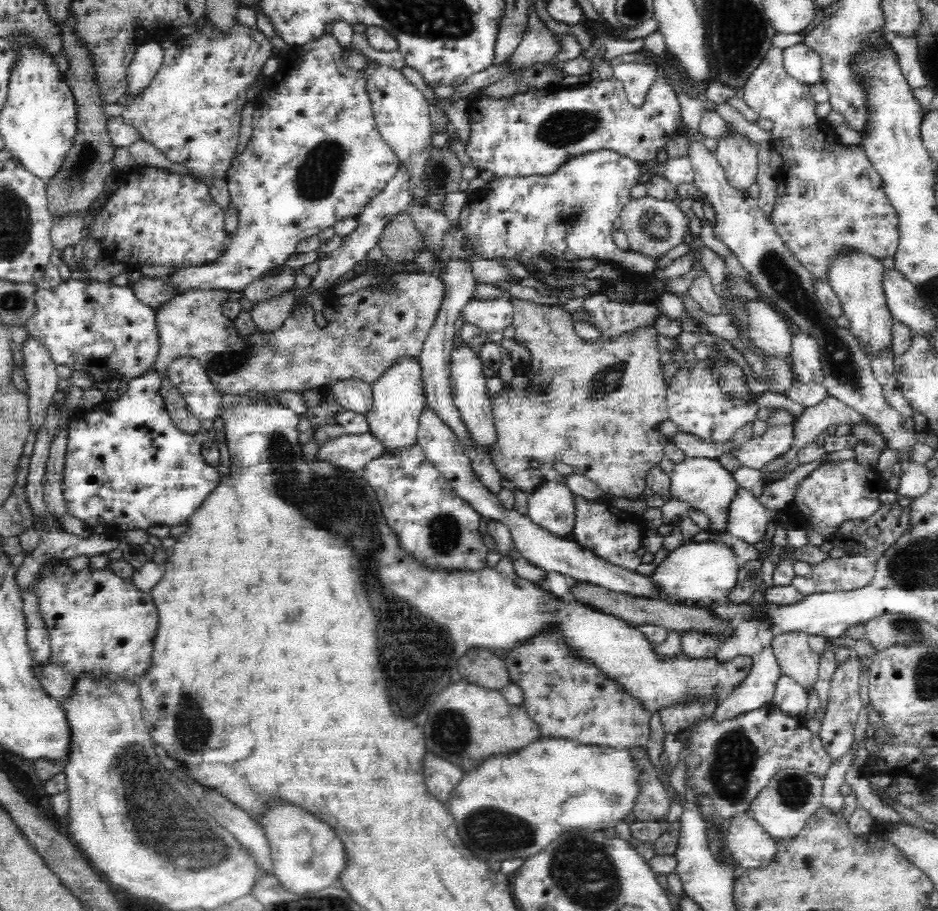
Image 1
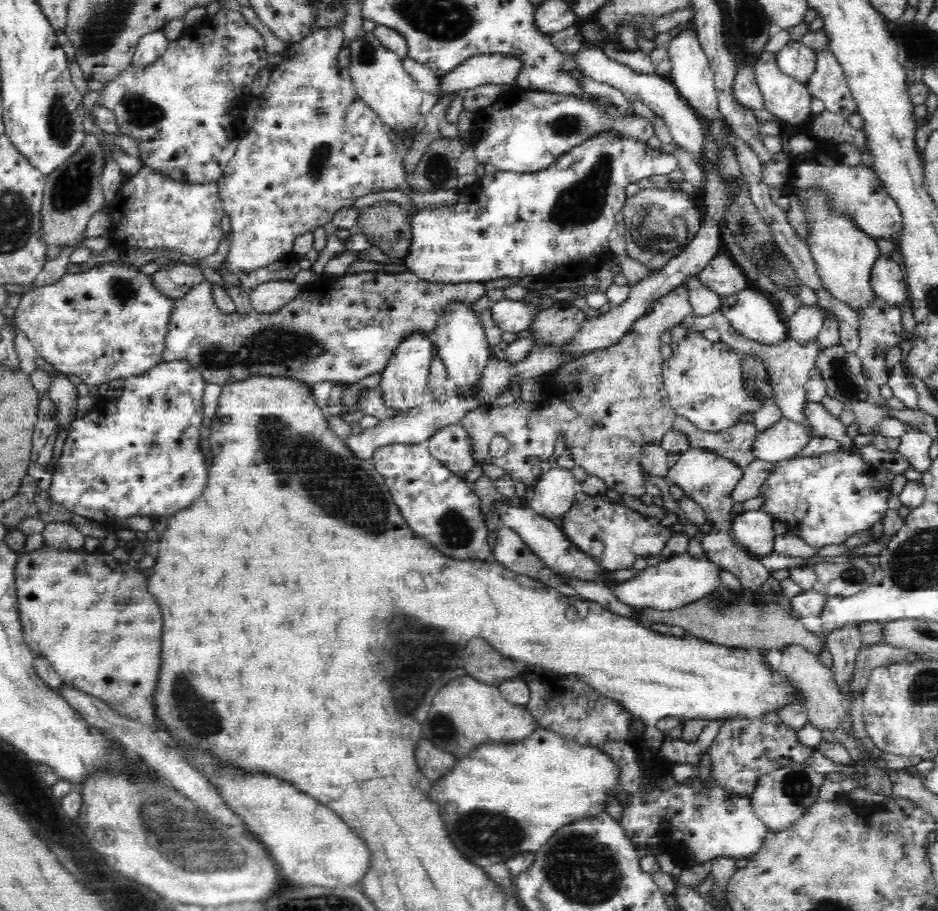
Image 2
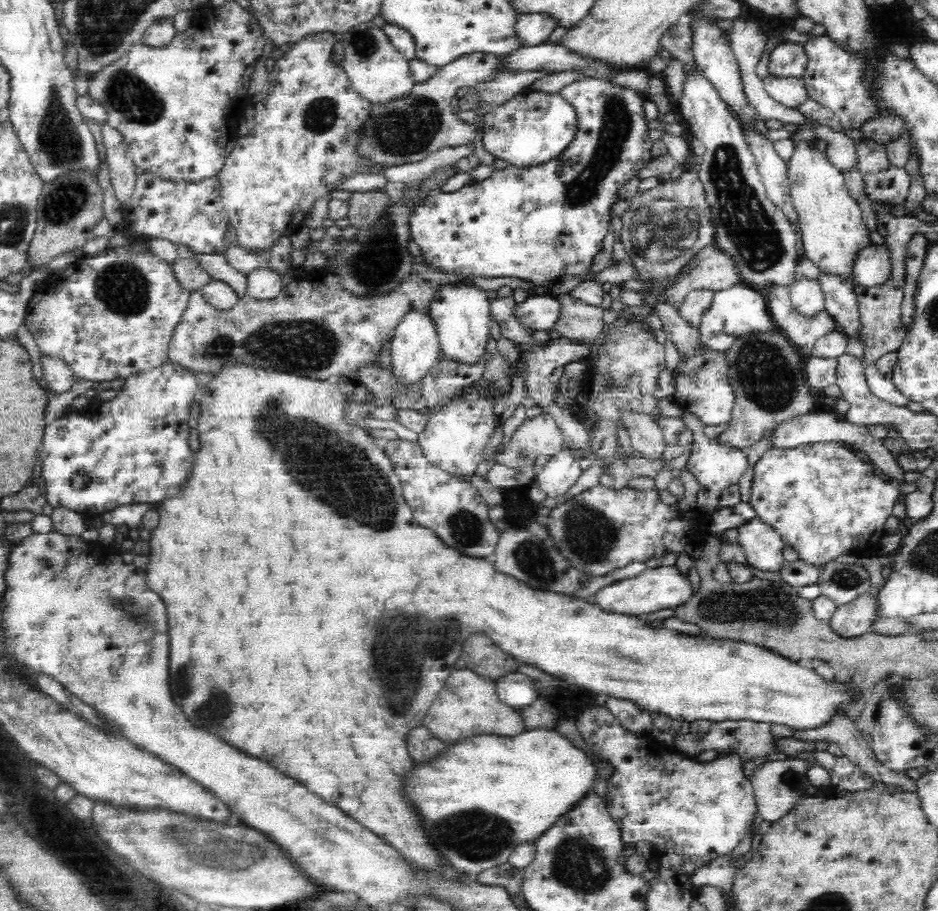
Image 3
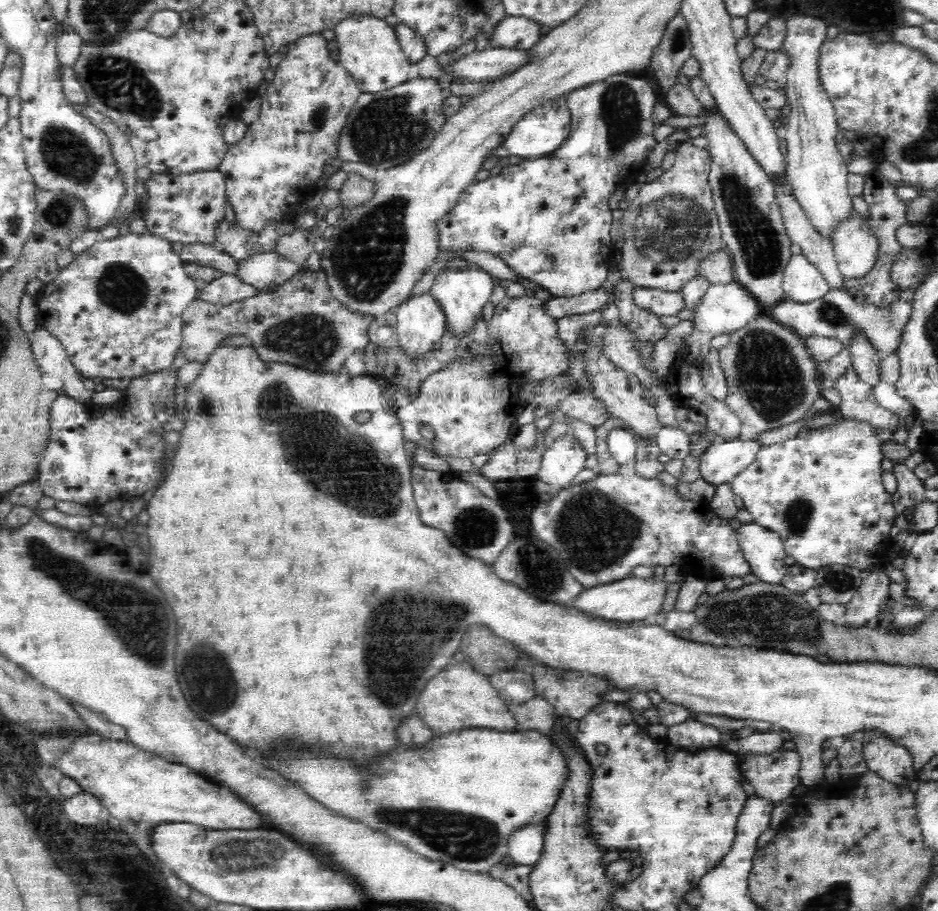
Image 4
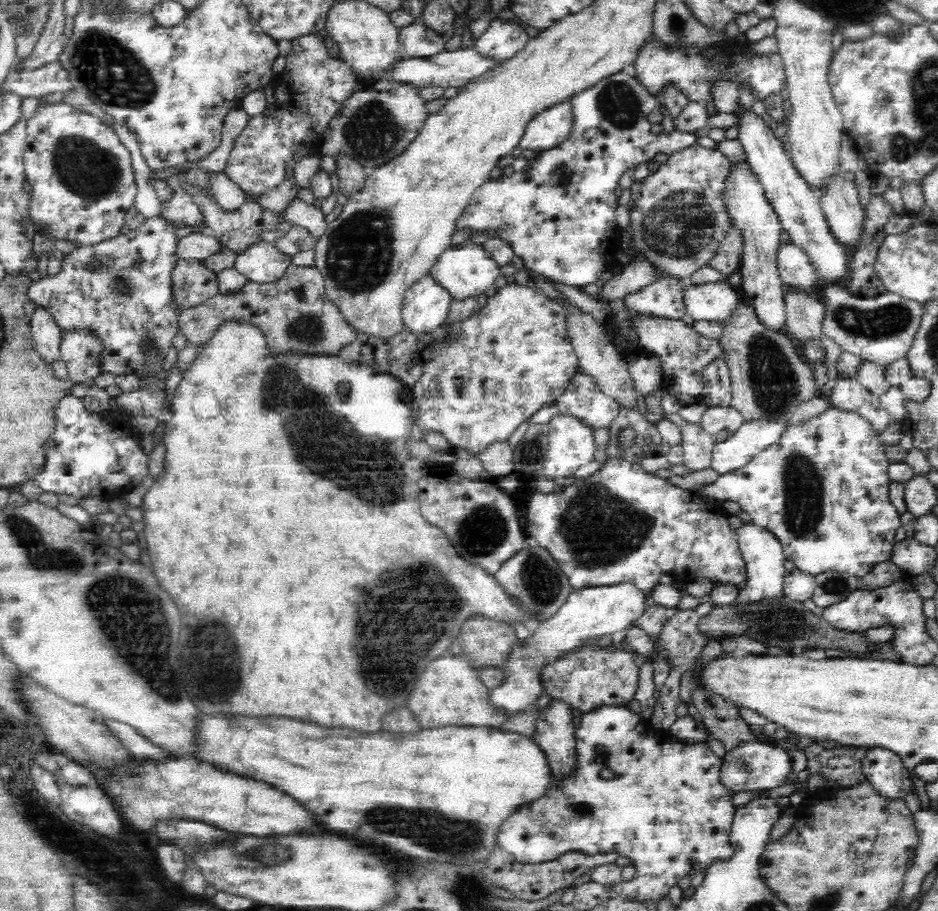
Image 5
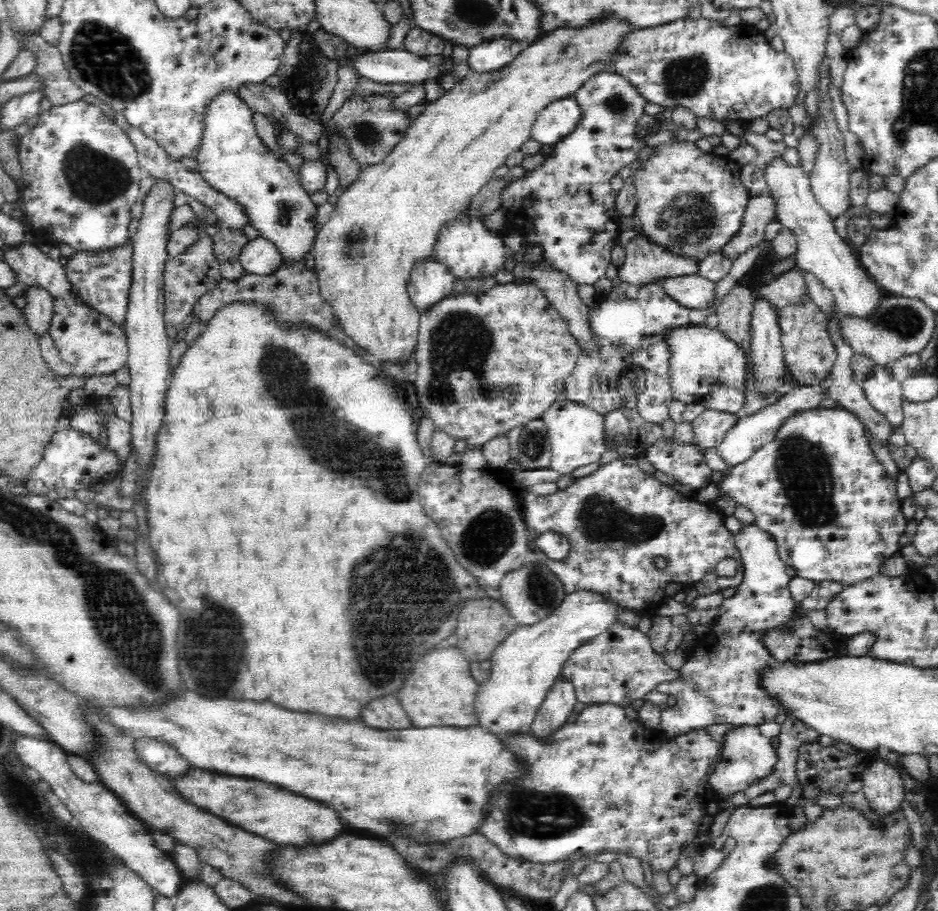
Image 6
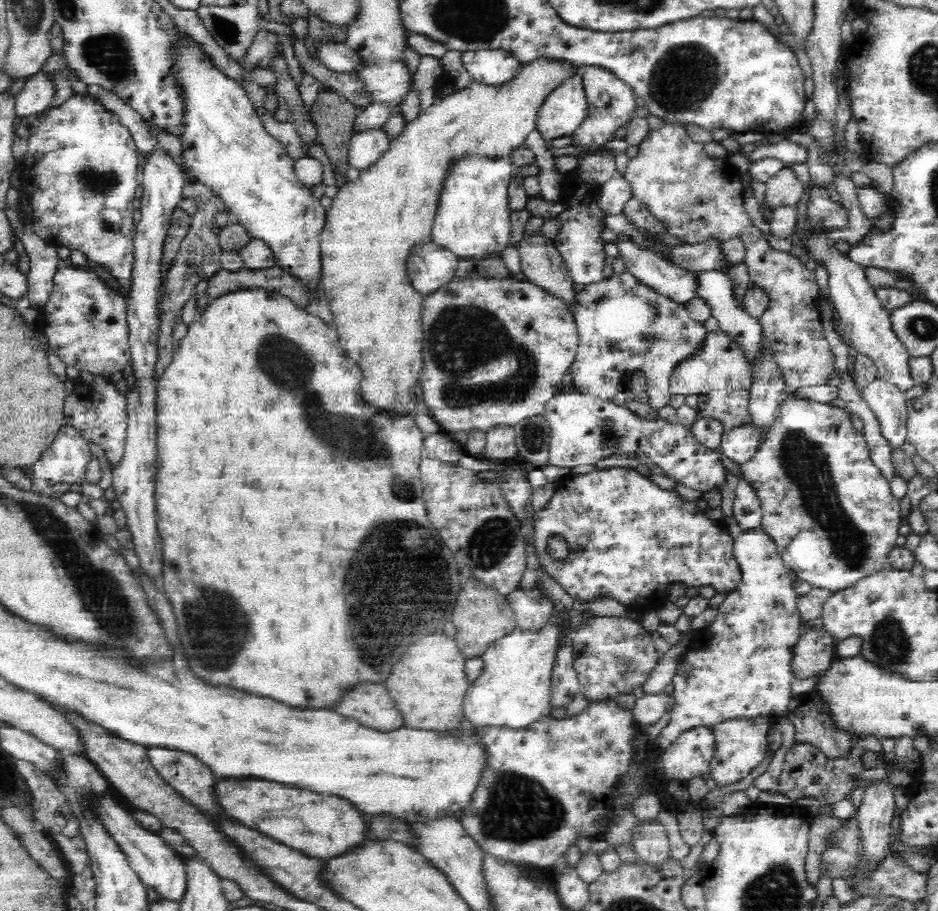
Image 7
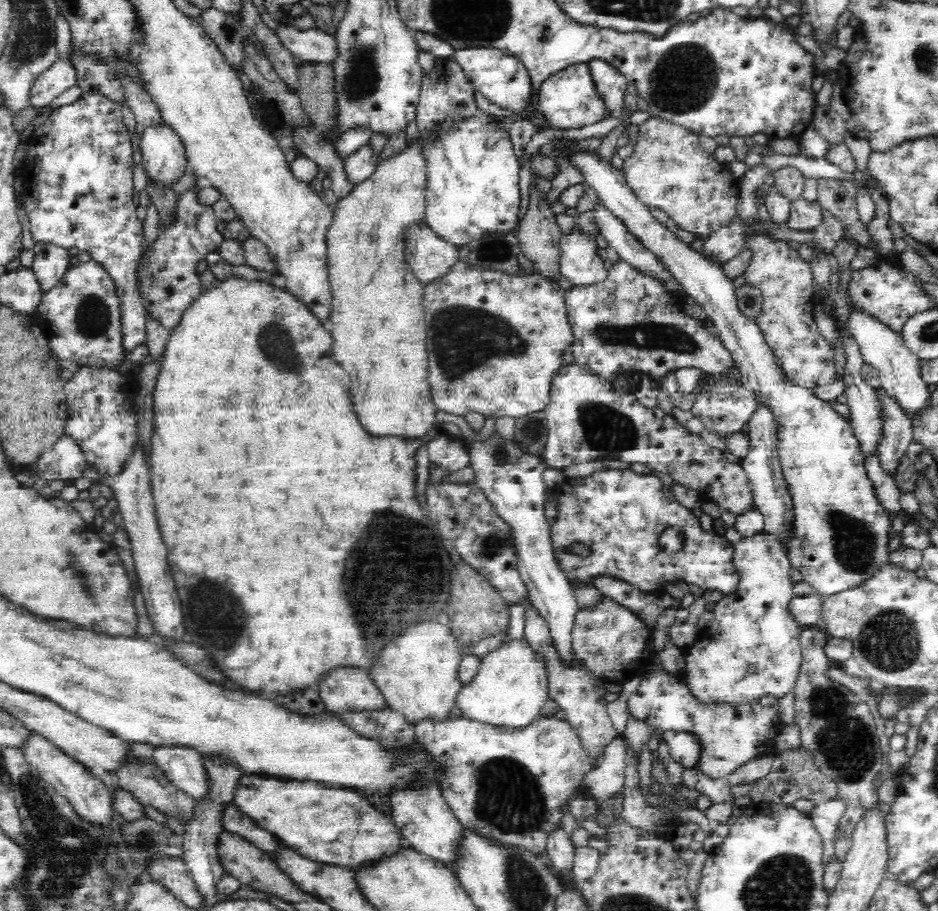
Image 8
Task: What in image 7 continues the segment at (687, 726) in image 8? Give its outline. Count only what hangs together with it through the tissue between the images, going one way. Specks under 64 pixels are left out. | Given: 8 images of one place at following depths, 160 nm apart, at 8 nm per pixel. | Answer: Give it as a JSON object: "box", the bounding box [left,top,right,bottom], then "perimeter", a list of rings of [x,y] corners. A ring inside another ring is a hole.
{"box":[631,691,776,787],"perimeter":[[[660,691],[644,693],[642,698],[636,698],[636,704],[631,709],[633,719],[640,725],[651,725],[658,722],[662,716],[672,714],[676,704],[673,694]],[[760,715],[752,718],[728,719],[709,726],[714,735],[714,752],[705,778],[709,775],[716,782],[716,787],[735,784],[748,777],[766,758],[768,754],[768,735],[772,728],[776,727],[774,715]]]}

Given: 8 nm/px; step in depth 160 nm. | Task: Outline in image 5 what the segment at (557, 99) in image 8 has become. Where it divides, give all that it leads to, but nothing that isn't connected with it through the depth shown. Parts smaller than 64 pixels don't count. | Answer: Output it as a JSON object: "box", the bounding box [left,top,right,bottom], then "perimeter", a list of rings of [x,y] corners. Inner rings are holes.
{"box":[518,101,573,153],"perimeter":[[[566,101],[539,112],[527,124],[518,146],[535,153],[556,148],[569,137],[573,126],[572,105]]]}

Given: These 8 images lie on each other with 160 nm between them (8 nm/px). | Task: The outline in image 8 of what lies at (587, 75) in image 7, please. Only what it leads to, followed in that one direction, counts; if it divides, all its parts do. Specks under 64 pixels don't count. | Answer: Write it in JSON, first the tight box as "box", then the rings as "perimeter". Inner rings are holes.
{"box":[587,60,627,116],"perimeter":[[[590,60],[587,63],[592,71],[598,92],[602,93],[608,107],[609,115],[612,116],[624,105],[624,97],[627,90],[627,79],[621,72],[604,60]]]}

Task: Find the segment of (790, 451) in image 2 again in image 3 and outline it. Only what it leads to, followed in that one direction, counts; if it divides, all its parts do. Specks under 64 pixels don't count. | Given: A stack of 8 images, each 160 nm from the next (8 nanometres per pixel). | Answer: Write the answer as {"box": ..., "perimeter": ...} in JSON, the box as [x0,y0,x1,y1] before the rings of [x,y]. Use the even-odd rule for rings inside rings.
{"box":[768,407,906,486],"perimeter":[[[820,407],[811,413],[786,420],[768,438],[772,446],[785,449],[805,444],[814,444],[814,442],[842,441],[862,452],[872,464],[880,468],[897,486],[906,484],[906,478],[904,478],[906,471],[898,464],[895,456],[884,446],[884,441],[872,437],[866,425],[852,424],[846,418],[840,417],[833,408]]]}

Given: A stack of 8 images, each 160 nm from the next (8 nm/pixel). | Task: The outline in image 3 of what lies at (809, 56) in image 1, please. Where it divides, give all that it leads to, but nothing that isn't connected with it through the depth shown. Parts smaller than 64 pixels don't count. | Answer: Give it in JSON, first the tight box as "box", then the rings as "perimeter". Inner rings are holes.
{"box":[768,43,807,78],"perimeter":[[[782,43],[771,52],[768,72],[776,78],[803,78],[807,60],[804,46]]]}

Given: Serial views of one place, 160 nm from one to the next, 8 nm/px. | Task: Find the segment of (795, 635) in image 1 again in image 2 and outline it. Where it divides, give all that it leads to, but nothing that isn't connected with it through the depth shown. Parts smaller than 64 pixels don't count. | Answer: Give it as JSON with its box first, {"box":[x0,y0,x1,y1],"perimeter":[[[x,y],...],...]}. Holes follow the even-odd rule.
{"box":[778,646,856,742],"perimeter":[[[790,646],[786,651],[782,651],[781,663],[778,667],[781,676],[790,677],[802,693],[806,696],[806,709],[809,724],[817,728],[820,732],[838,732],[842,730],[846,736],[850,736],[856,742],[856,734],[852,732],[852,718],[850,718],[849,703],[844,699],[840,685],[834,681],[831,668],[824,666],[817,656],[810,654],[800,646]]]}

